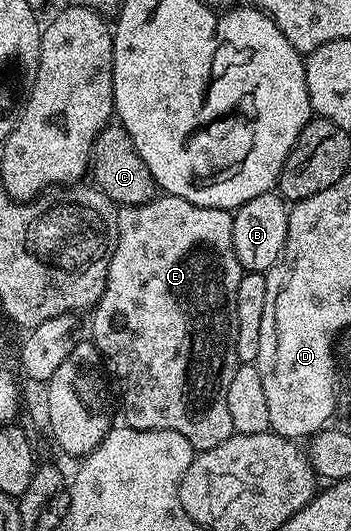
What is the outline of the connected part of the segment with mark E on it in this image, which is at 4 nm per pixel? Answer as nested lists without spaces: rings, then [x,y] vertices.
[[[158,194],[153,199],[139,206],[118,207],[117,210],[117,245],[111,254],[111,266],[107,270],[107,286],[97,299],[92,309],[93,345],[101,351],[101,359],[108,375],[117,379],[121,387],[121,408],[125,411],[124,423],[139,430],[175,430],[175,434],[183,434],[187,442],[197,452],[206,452],[228,436],[234,435],[231,426],[231,414],[227,411],[227,386],[231,386],[231,377],[239,363],[235,354],[235,334],[237,319],[235,318],[235,290],[239,290],[239,282],[243,275],[241,263],[233,249],[231,226],[233,212],[228,208],[208,208],[195,206],[195,202],[187,202],[178,196]]]

